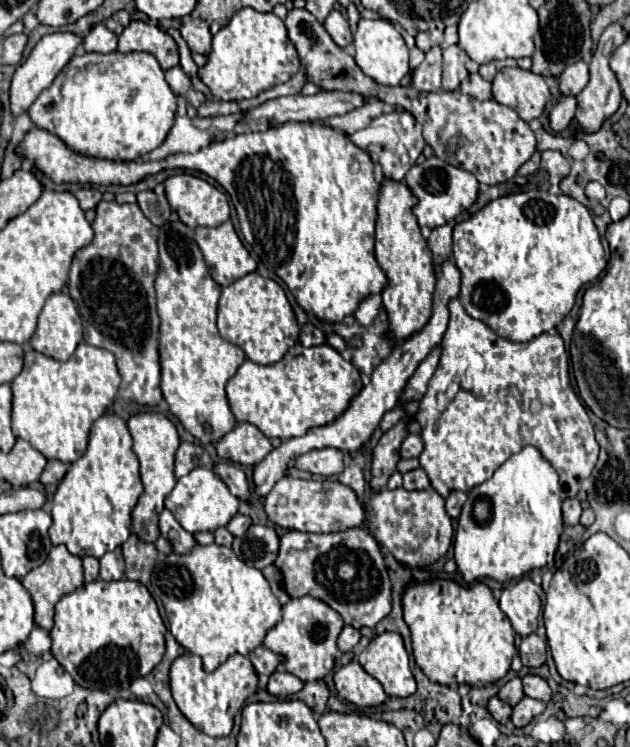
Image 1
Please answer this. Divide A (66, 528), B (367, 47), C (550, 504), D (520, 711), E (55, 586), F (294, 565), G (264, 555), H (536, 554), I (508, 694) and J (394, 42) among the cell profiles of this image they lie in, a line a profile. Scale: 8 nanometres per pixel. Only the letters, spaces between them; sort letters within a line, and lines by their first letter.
A
B J
C H
D
E
F
G
I

